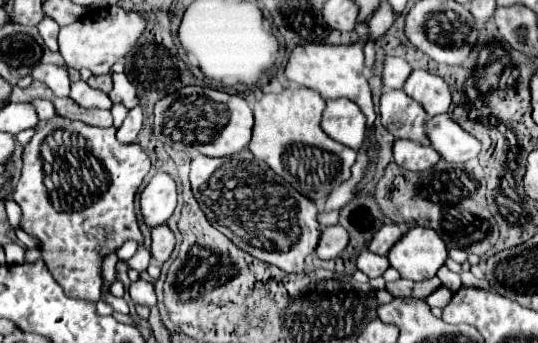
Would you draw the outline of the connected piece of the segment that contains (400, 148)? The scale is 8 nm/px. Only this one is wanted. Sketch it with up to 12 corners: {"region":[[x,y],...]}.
{"region":[[395,140],[395,162],[411,172],[429,170],[441,154],[429,144]]}

